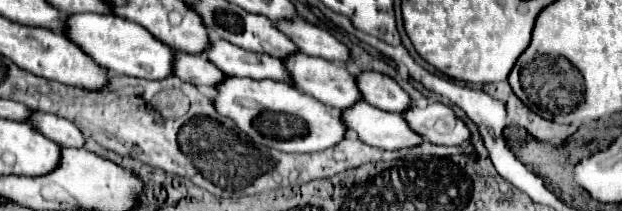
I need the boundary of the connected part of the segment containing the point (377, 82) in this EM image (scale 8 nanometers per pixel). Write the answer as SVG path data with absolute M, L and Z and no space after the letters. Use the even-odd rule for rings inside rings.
M364 71L356 75L358 89L362 89L362 99L382 111L400 113L412 105L410 97L402 91L402 87L388 75L376 71Z

